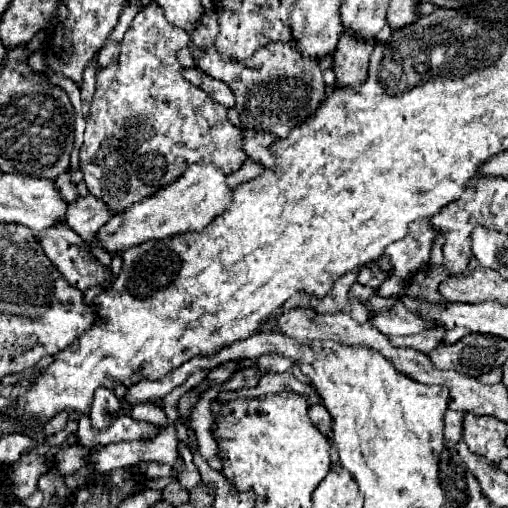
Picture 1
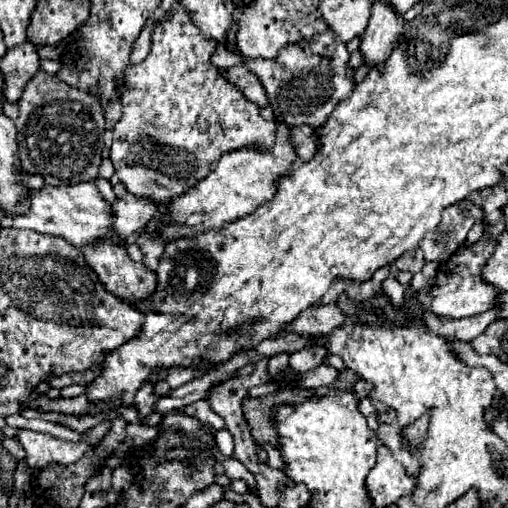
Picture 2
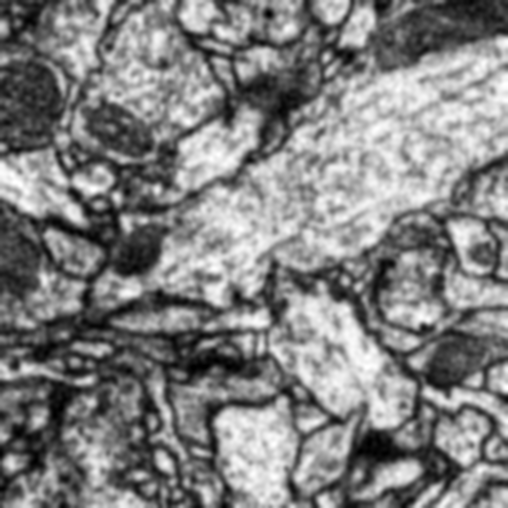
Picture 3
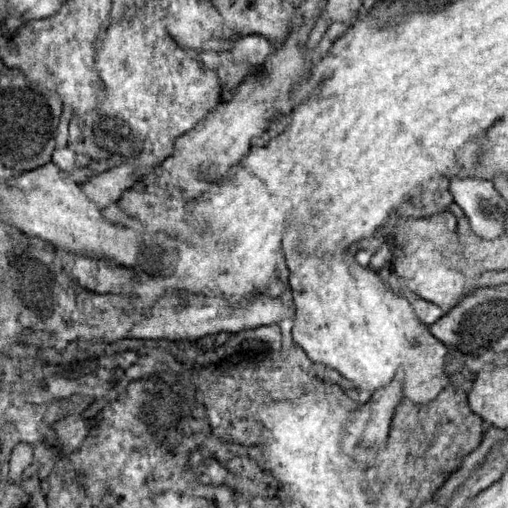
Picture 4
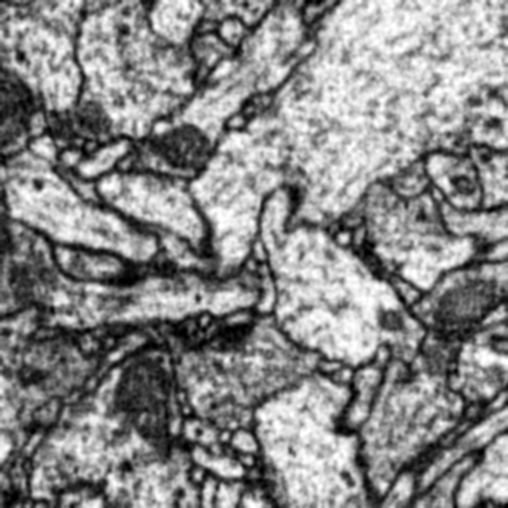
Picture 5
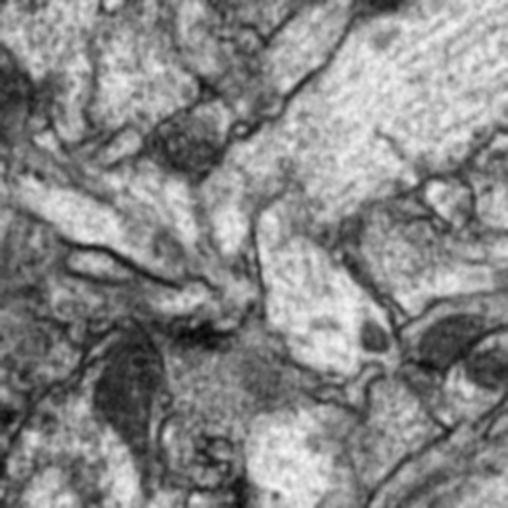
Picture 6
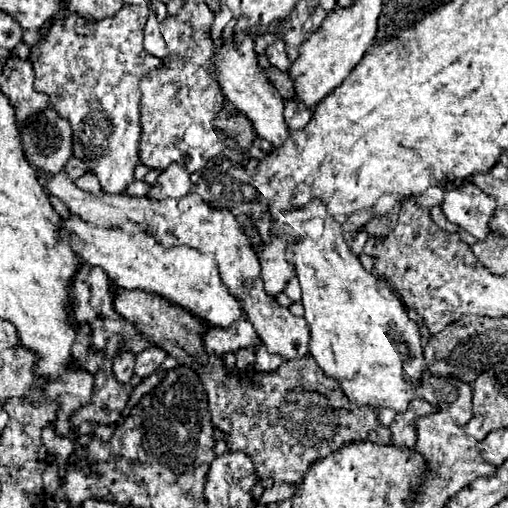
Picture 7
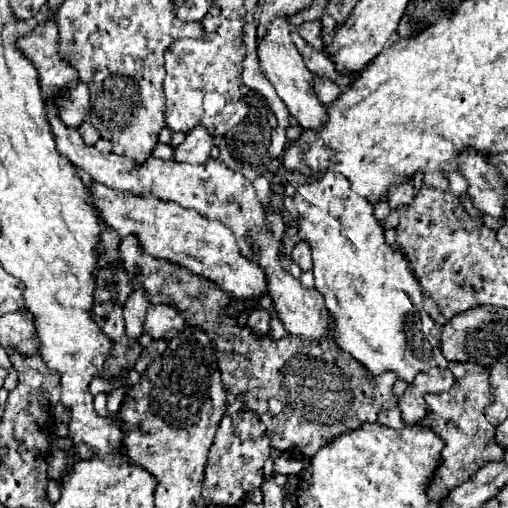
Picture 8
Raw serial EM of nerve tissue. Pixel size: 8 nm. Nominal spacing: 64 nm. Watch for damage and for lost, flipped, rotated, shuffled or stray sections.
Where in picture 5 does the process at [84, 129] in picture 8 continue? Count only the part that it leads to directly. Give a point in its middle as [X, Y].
[38, 127]

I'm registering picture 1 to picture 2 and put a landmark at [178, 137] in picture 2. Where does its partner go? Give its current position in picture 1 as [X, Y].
[150, 136]

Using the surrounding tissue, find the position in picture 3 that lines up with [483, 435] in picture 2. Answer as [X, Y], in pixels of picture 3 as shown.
[403, 449]

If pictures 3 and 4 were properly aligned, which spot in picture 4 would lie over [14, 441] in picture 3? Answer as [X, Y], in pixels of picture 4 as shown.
[54, 462]

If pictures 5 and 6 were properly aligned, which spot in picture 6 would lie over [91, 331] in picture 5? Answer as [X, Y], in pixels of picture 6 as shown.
[77, 326]

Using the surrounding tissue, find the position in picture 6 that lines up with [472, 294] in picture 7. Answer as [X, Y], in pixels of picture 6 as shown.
[447, 281]

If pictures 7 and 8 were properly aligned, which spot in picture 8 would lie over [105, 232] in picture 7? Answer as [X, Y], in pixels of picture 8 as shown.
[120, 197]

